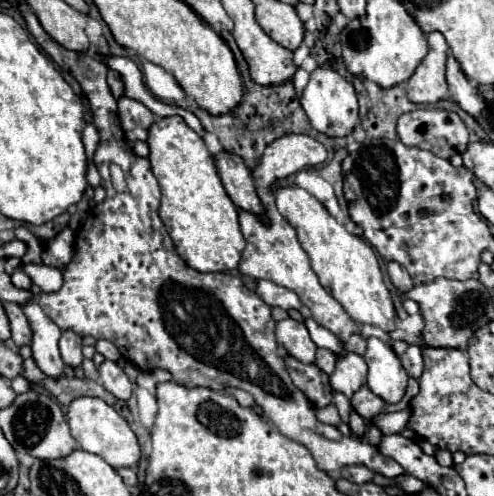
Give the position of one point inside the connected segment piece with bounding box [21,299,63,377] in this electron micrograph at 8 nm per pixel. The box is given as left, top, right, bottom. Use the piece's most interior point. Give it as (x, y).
(45, 335)

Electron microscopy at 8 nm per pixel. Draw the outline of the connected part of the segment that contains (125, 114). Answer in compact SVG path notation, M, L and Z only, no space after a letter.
M129 97L117 99L117 115L127 141L145 141L149 125L153 123L153 113L139 101Z

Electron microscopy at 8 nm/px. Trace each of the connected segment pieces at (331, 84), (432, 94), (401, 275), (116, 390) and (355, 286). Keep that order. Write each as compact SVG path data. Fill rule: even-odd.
M315 69L309 77L309 83L301 95L301 107L305 109L309 123L319 133L325 133L329 137L347 137L353 133L355 125L359 123L359 105L357 105L357 93L349 81L345 81L337 71L333 69Z
M429 33L427 35L429 53L421 61L421 65L415 69L411 79L405 83L407 97L413 103L437 103L441 99L447 99L447 81L445 81L445 61L449 55L449 47L445 37L441 33Z
M389 261L389 263L387 263L387 273L389 273L389 277L391 277L391 283L393 283L399 291L407 293L407 291L413 287L413 281L411 281L409 273L405 273L405 269L403 269L399 263Z
M105 359L105 361L99 365L99 381L101 381L101 385L103 385L111 395L115 395L117 399L127 401L127 399L131 397L133 385L131 385L131 381L127 379L127 375L123 373L123 369L121 369L117 363Z
M279 187L277 193L277 209L297 231L297 239L303 251L309 255L311 269L315 271L319 283L331 293L343 309L351 315L355 323L369 323L383 331L395 329L395 307L391 301L391 293L383 283L383 275L379 269L379 261L373 249L357 235L345 231L327 209L305 189L301 187Z

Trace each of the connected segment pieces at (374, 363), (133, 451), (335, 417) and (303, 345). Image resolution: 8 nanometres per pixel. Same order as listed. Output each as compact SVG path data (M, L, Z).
M369 337L365 361L369 365L367 387L385 403L399 403L405 395L409 377L393 349L387 343Z
M99 397L73 399L67 407L67 423L69 423L71 435L81 445L83 451L89 451L89 453L103 457L113 469L137 465L137 461L141 457L141 449L139 449L135 433L131 431L129 423L103 399L99 399Z
M333 403L327 405L327 407L323 407L323 409L315 409L315 413L317 413L317 419L321 423L327 423L327 425L339 425L341 423L339 413L337 413L337 407Z
M293 319L277 321L275 339L297 361L301 361L301 363L313 363L317 345L311 341L311 337L307 333L307 327L303 323L297 323Z

